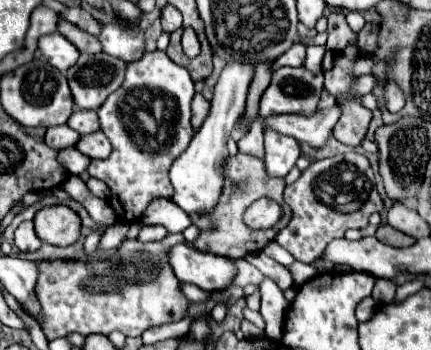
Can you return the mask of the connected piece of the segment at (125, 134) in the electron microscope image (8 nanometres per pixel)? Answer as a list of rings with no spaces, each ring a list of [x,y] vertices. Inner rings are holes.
[[[146,52],[140,62],[130,62],[126,66],[124,84],[110,94],[110,98],[98,108],[100,128],[112,144],[112,154],[106,160],[92,160],[88,166],[88,174],[106,182],[110,188],[108,204],[114,208],[118,220],[122,222],[136,222],[146,206],[154,198],[172,198],[174,190],[168,178],[168,170],[172,162],[188,148],[192,140],[192,126],[190,126],[190,102],[194,98],[194,82],[190,72],[184,66],[174,64],[166,52]]]

